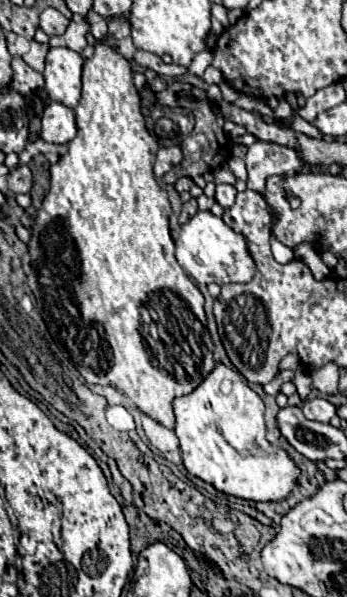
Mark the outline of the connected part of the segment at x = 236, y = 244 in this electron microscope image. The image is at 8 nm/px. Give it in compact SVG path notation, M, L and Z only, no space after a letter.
M197 211L195 217L181 227L179 237L175 239L175 257L183 271L199 285L247 283L253 277L253 259L243 235L237 235L211 211Z

